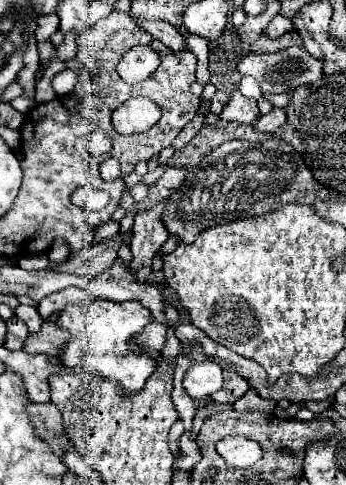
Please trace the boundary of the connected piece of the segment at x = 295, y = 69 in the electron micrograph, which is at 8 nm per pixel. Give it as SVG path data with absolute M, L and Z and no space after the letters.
M295 46L287 48L283 52L277 52L277 54L247 54L245 58L239 60L237 70L243 76L253 76L259 82L263 94L293 92L297 86L315 82L315 80L319 80L323 76L321 62L315 60L313 56L309 56L305 52L305 48L295 48Z

